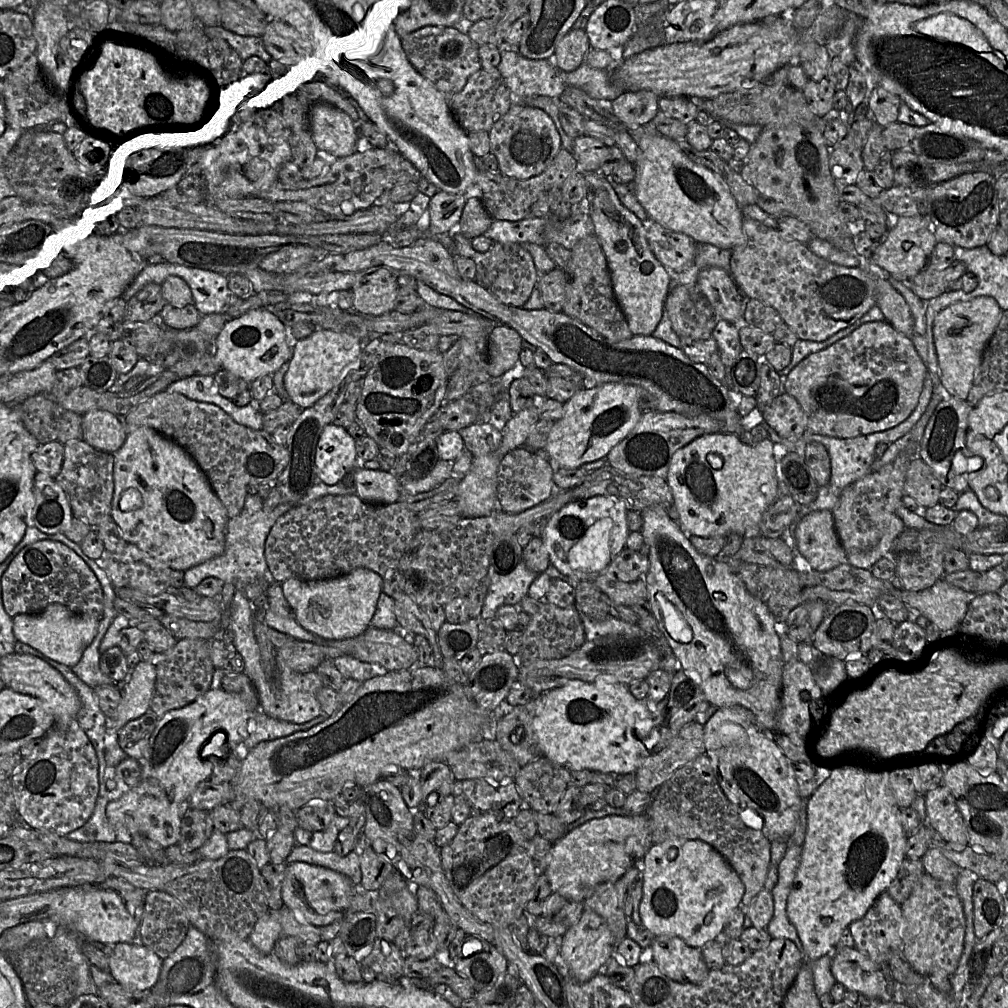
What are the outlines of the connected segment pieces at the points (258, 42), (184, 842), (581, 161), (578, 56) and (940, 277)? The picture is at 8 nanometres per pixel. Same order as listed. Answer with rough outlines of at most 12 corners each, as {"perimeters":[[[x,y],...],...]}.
{"perimeters":[[[221,25],[205,27],[209,38],[221,37],[243,61],[256,56],[269,67],[272,58],[261,38],[241,36]],[[186,807],[178,846],[197,851],[214,830],[209,811]],[[592,136],[573,139],[578,170],[599,172],[609,147]],[[573,28],[557,45],[551,62],[574,71],[590,47],[585,29]],[[954,260],[937,270],[925,267],[908,283],[929,301],[966,272]]]}

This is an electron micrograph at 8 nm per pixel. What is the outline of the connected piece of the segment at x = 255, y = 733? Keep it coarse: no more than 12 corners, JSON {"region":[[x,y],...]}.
{"region":[[258,709],[239,725],[240,756],[260,742],[309,730],[328,717],[322,712],[304,724],[269,717]]}

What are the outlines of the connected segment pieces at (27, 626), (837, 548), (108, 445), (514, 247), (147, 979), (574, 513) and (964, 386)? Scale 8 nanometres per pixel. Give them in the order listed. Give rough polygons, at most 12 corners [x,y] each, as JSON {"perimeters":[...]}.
{"perimeters":[[[50,604],[15,616],[17,641],[72,668],[100,618]],[[830,510],[796,526],[798,552],[816,571],[847,562]],[[102,409],[82,415],[82,438],[114,454],[124,444],[121,417]],[[493,243],[488,290],[522,307],[538,282],[519,243]],[[139,941],[118,943],[109,973],[129,991],[149,990],[162,962]],[[575,500],[542,534],[550,563],[593,581],[625,548],[622,501]],[[979,296],[934,320],[946,396],[965,400],[1003,310]]]}

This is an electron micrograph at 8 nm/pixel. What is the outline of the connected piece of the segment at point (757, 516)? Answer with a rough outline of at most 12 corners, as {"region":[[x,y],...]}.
{"region":[[721,432],[672,457],[688,536],[759,536],[774,443]]}

